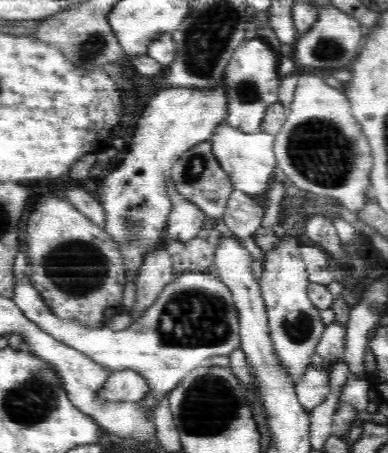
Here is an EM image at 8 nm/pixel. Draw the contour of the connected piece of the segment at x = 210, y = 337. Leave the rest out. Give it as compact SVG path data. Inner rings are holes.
M179 270L163 286L150 307L145 308L133 321L119 331L107 327L82 329L78 323L64 323L50 314L50 310L32 289L27 278L17 281L16 306L43 330L83 352L91 358L109 365L112 371L133 369L149 382L150 399L155 407L165 399L180 379L208 363L213 357L231 355L242 349L239 331L239 307L231 288L217 273L209 270Z

